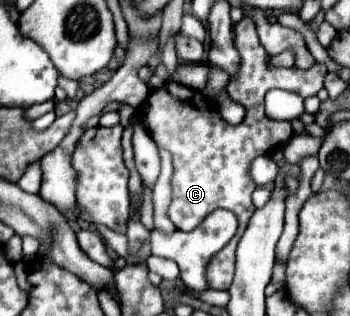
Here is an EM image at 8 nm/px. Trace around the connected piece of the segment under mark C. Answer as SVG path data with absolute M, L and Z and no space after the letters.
M242 18L234 26L234 44L242 52L242 64L238 76L230 80L226 90L234 101L246 106L246 118L242 124L232 126L224 122L218 110L208 104L200 92L180 84L164 84L162 88L150 92L146 104L138 112L142 126L150 132L150 136L166 150L174 150L174 200L168 214L174 226L178 230L190 232L216 208L232 210L238 216L236 236L208 264L208 284L214 290L230 288L236 246L248 226L252 212L256 210L250 198L256 188L248 172L252 160L260 154L266 154L274 146L284 146L294 134L290 122L272 120L264 114L264 94L272 88L280 88L300 96L316 96L326 76L326 68L322 64L314 64L308 70L270 66L270 54L260 44L256 26L250 18Z

